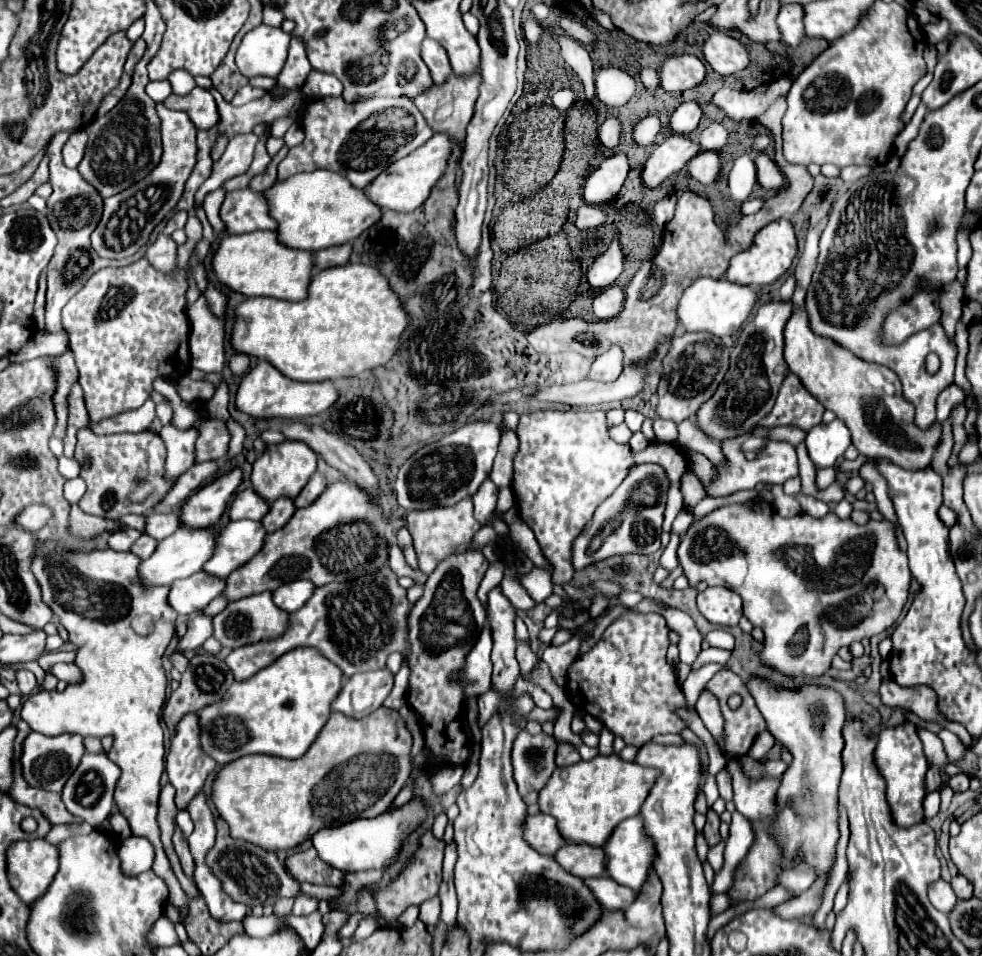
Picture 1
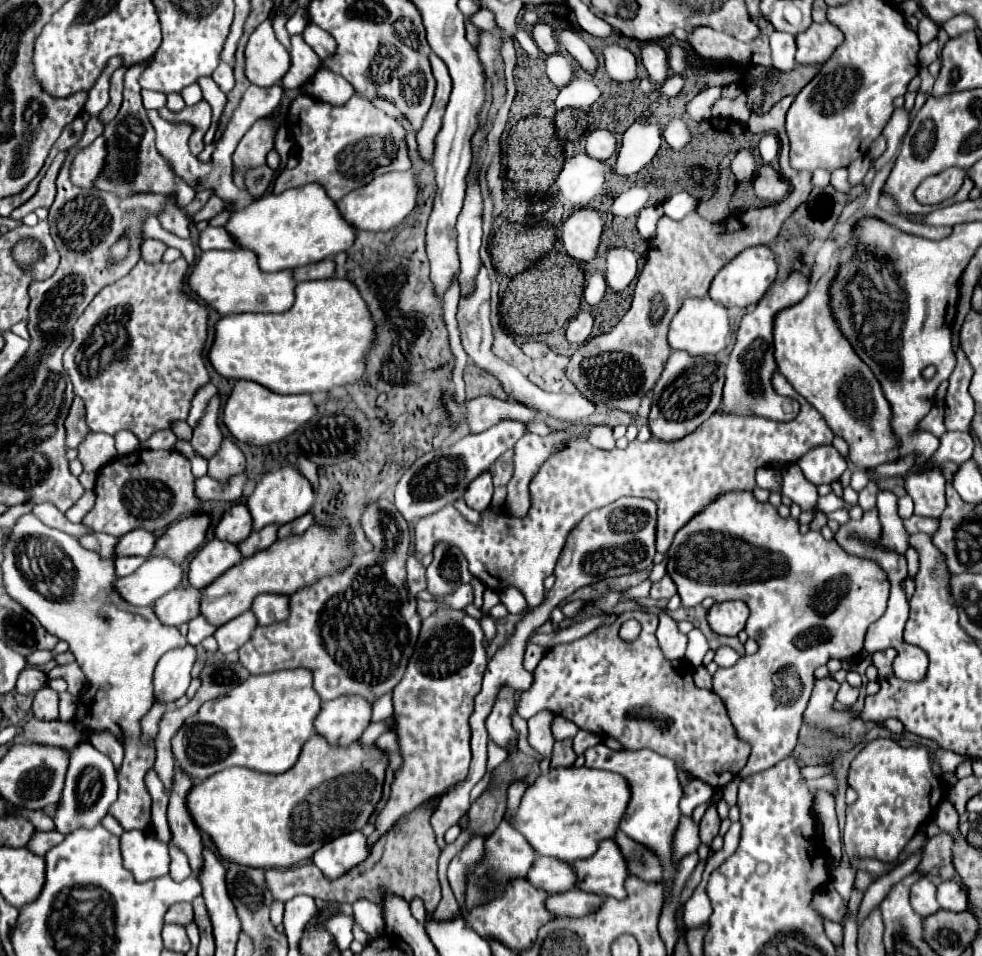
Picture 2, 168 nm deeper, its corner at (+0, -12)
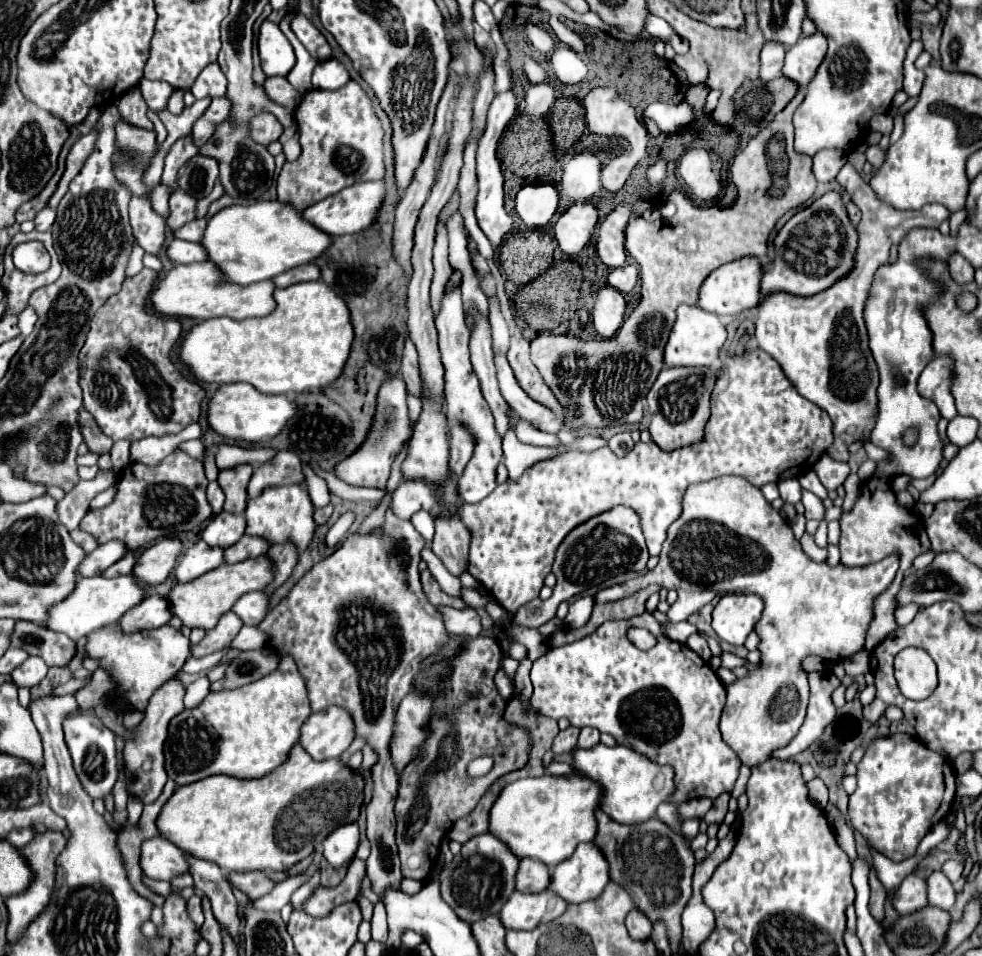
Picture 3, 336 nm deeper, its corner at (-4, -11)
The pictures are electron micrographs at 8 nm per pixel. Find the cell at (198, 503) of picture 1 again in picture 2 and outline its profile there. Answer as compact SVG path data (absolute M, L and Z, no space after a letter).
M192 514L168 526L168 530L156 540L150 556L166 556L180 564L188 554L196 552L206 538L210 518L206 514Z

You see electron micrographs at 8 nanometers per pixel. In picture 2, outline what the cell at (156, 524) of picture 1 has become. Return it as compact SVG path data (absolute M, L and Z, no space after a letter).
M134 530L130 534L124 534L116 542L114 558L120 558L120 556L142 556L142 558L148 558L154 542L156 542L154 534L150 534L146 530Z

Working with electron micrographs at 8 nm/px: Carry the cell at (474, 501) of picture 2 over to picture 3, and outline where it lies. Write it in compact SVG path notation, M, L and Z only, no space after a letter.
M452 285L444 289L440 313L436 315L436 329L440 337L442 365L446 369L444 395L448 401L448 421L464 423L468 431L476 437L474 455L468 461L462 477L458 477L458 495L462 497L464 503L480 503L484 497L488 497L496 489L496 467L502 461L502 439L494 431L494 417L490 413L490 407L486 405L486 399L480 393L478 377L474 375L470 365L470 353L468 353L470 331L464 321L460 285Z

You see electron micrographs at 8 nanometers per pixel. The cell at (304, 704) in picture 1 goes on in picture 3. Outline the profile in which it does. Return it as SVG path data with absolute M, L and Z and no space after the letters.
M290 657L274 673L238 689L208 693L196 709L184 709L170 721L164 745L168 777L188 785L216 773L240 779L262 777L286 761L300 729L310 717L310 699L302 673Z

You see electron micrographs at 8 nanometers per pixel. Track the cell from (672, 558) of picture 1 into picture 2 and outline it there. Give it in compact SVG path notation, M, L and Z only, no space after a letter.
M664 576L660 582L652 584L652 590L650 590L650 598L654 600L662 600L662 598L670 600L674 594L676 594L676 586L670 580L670 576Z

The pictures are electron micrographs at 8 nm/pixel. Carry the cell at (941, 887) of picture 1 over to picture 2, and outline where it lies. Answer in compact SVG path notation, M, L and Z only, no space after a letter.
M920 878L918 882L912 884L912 888L910 888L910 904L912 904L916 914L930 916L930 914L938 912L940 906L938 906L938 902L934 898L934 890L936 890L936 886L928 878Z

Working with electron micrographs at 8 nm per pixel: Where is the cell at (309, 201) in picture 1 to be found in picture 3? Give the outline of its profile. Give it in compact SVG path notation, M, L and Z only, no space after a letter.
M258 201L248 207L230 205L218 211L214 217L210 217L202 243L208 249L208 259L214 261L224 271L226 281L232 281L238 285L250 285L256 281L272 279L298 265L312 263L318 255L326 251L326 245L332 245L332 237L328 233L322 233L322 229L318 229L316 225L310 225L304 213L294 205L290 207L288 203L280 203L280 201Z

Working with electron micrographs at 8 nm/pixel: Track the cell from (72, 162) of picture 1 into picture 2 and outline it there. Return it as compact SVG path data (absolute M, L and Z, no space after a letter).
M96 138L86 150L80 150L72 162L72 178L76 186L92 188L106 166L106 140Z

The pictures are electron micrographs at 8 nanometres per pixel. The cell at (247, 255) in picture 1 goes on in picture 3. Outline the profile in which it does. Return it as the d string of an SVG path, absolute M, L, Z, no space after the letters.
M202 261L194 265L176 265L172 271L168 271L152 291L152 303L158 313L172 317L190 317L194 321L230 317L240 321L272 313L276 309L274 291L274 281L260 281L254 285L230 285L228 281L222 281L222 273L218 273L216 265Z

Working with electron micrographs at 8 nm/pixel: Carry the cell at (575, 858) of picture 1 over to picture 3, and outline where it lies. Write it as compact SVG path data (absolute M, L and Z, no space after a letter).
M522 859L516 875L516 889L522 893L538 893L546 891L546 885L550 885L550 867L534 859Z

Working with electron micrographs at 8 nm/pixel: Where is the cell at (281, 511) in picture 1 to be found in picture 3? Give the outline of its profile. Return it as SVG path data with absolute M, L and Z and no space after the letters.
M244 535L238 543L234 543L232 547L228 547L224 551L226 553L226 563L238 563L238 561L244 561L248 557L264 555L268 547L270 547L270 543L268 541L262 541L262 537Z

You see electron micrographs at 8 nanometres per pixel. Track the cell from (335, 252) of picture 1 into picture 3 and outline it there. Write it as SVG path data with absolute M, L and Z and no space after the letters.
M308 263L308 265L300 265L300 267L294 267L278 277L274 277L274 283L278 287L290 287L290 285L296 285L296 283L302 283L302 281L318 281L322 275L320 275L320 269L318 265L314 263Z

